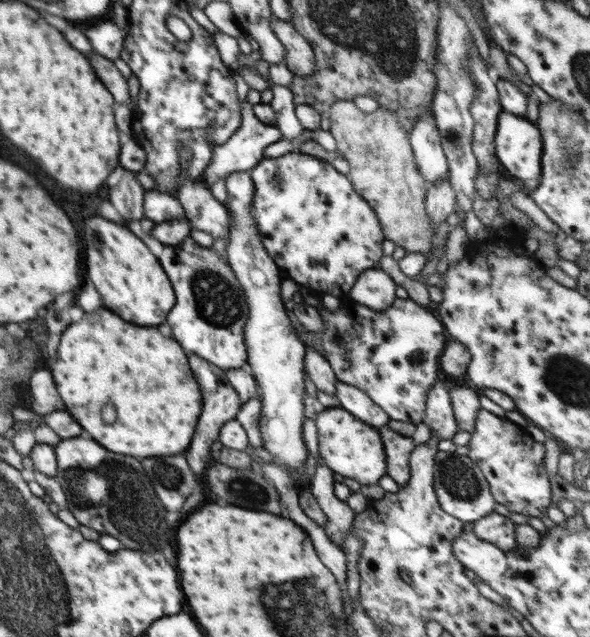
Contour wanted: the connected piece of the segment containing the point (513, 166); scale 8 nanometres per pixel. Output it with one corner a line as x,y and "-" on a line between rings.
502,111
494,137
496,155
506,172
529,182
542,176
540,129
525,117

